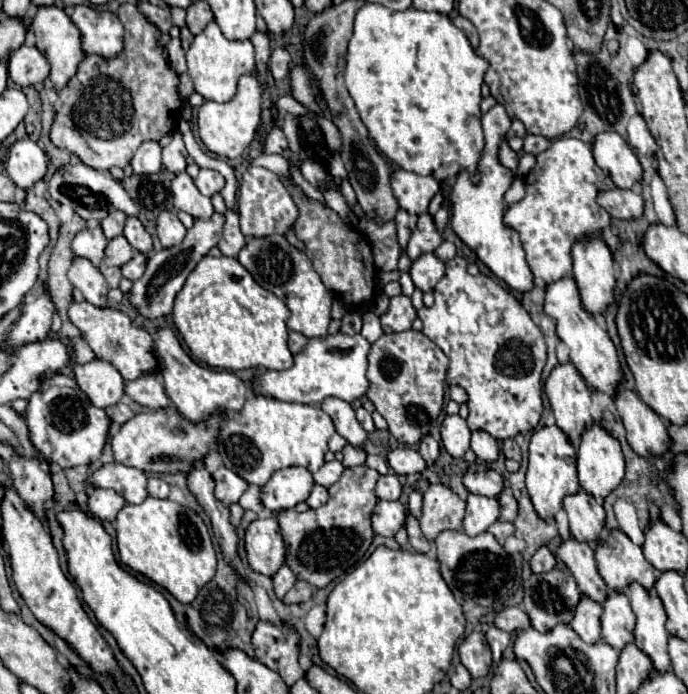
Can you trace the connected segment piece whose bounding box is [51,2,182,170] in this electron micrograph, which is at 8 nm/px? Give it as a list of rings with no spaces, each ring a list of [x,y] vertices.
[[[128,2],[122,4],[116,14],[126,28],[124,42],[126,42],[128,52],[124,48],[124,52],[114,60],[106,60],[106,58],[100,58],[100,56],[86,56],[82,60],[82,64],[78,66],[78,74],[58,94],[56,122],[51,128],[52,142],[56,146],[72,150],[84,164],[88,164],[96,170],[110,170],[112,166],[124,168],[130,162],[134,150],[144,140],[160,140],[160,136],[164,136],[164,134],[168,134],[176,128],[176,120],[180,116],[180,106],[182,106],[182,100],[178,96],[178,74],[168,66],[166,48],[160,48],[156,44],[156,38],[160,34],[158,28],[152,26],[138,12],[138,8],[134,4],[128,4]]]

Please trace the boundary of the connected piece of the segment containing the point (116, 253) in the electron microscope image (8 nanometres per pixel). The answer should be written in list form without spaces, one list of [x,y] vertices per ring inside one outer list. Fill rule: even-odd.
[[[116,236],[106,246],[104,262],[106,266],[124,266],[132,256],[134,256],[134,250],[128,244],[128,240],[124,236]]]

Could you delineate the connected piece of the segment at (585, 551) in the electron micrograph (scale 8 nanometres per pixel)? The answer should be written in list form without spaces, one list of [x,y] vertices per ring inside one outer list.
[[[568,538],[560,544],[558,558],[570,568],[582,594],[586,594],[598,604],[606,602],[606,582],[598,574],[594,550],[588,544],[580,544],[574,538]]]

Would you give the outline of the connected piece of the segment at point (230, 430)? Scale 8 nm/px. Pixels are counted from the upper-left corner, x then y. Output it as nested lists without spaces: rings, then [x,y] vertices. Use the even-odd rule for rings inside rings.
[[[250,394],[244,408],[228,416],[220,430],[222,460],[226,468],[234,470],[246,482],[264,486],[276,470],[288,466],[306,466],[310,472],[316,472],[324,464],[328,438],[334,432],[330,416],[318,406]]]

